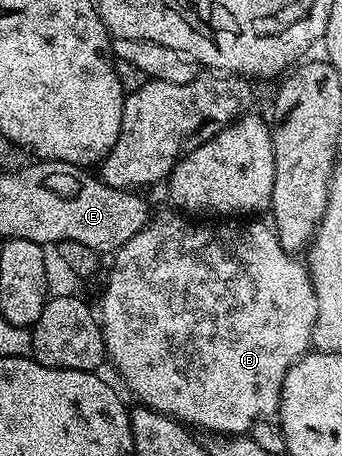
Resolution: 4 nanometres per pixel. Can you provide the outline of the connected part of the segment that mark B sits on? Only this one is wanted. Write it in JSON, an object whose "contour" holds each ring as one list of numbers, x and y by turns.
{"contour":[[169,209,170,211,155,212,154,218,142,228,138,233,134,233,134,237,130,237,130,241,126,241,126,245,122,245,120,250,115,252,112,263,112,272,108,275,108,284,104,287,104,296,100,299,100,307,98,306,98,318,100,321,100,329,104,332,104,350,110,363,116,366,118,374,124,378,124,383,137,395,139,402,143,406,160,411,164,415,170,415,173,419,185,424,191,425,193,428,205,427,208,433,215,433,220,437,244,437,251,432,252,426,256,420,265,417,272,417,279,412,280,409,280,394,282,393,282,385,286,381,286,373,292,368,294,363,297,363,303,355,307,355,312,347,312,330,314,329,314,321,318,317,318,301,316,294,312,288,312,276,308,274,308,268,303,262,300,263,295,254,290,253,286,249,282,249,279,237,276,236,275,230,267,222,250,223,254,221,222,221,226,223,191,223,191,218,185,217,179,210]]}

